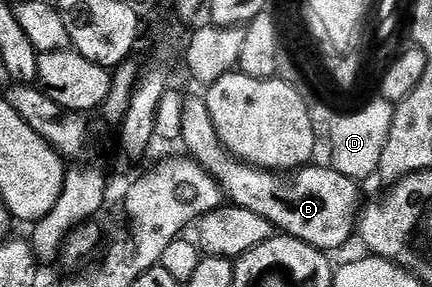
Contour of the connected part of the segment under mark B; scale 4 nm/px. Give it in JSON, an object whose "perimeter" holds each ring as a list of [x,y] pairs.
{"perimeter":[[[191,95],[185,99],[181,141],[188,151],[185,153],[216,179],[221,193],[227,199],[229,196],[232,199],[229,201],[235,207],[262,214],[262,218],[269,220],[283,235],[293,236],[295,240],[301,240],[330,254],[357,231],[358,209],[362,204],[360,192],[356,189],[359,188],[357,181],[331,166],[305,166],[283,174],[273,174],[236,159],[218,138],[216,127],[208,113],[207,99],[200,97],[199,100]]]}

